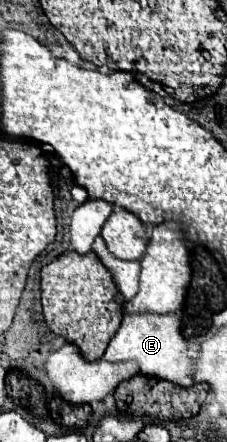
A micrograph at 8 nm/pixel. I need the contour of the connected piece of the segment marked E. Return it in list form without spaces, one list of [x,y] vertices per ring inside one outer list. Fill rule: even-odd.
[[[142,313],[142,315],[124,315],[120,329],[116,331],[116,335],[112,337],[104,357],[110,363],[118,363],[118,361],[136,361],[140,365],[140,375],[148,375],[148,377],[156,377],[156,379],[164,379],[170,381],[174,385],[180,387],[190,387],[194,381],[190,379],[192,375],[192,361],[186,355],[186,341],[180,333],[180,313],[170,313],[170,315],[154,315],[154,313]]]

